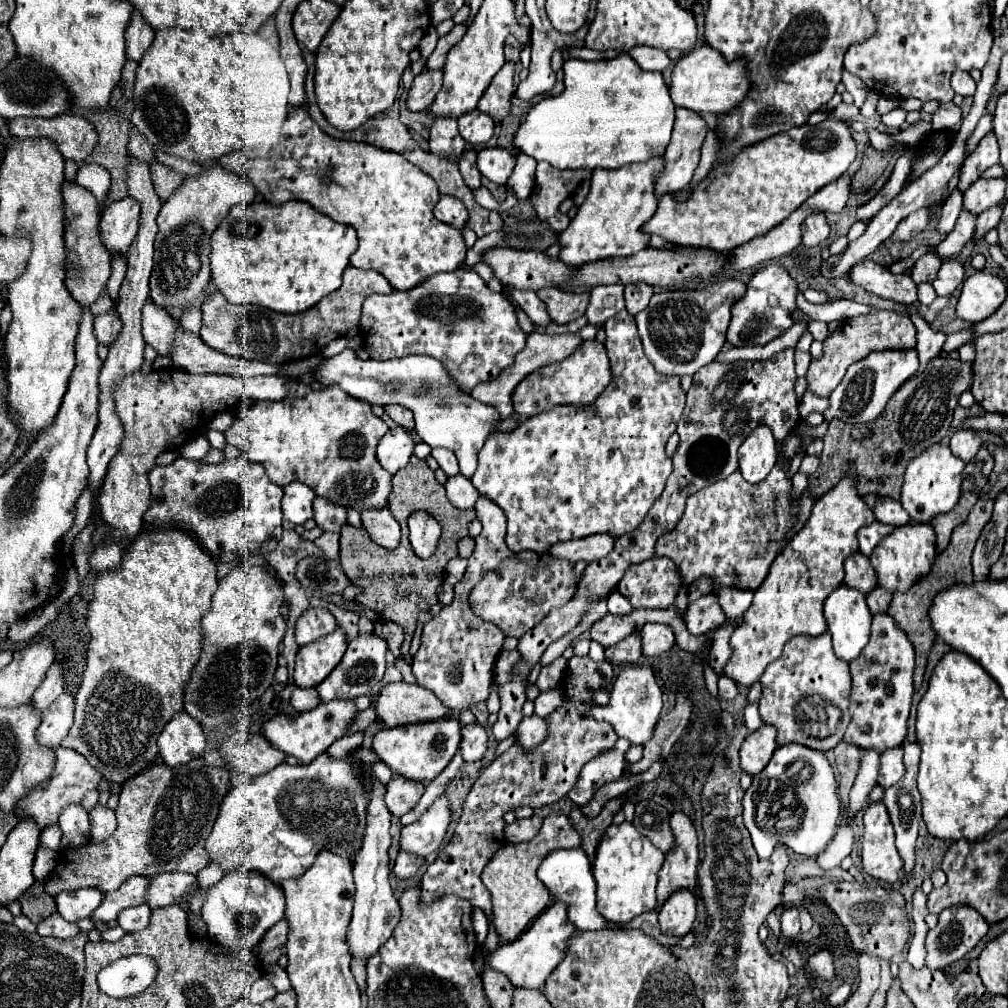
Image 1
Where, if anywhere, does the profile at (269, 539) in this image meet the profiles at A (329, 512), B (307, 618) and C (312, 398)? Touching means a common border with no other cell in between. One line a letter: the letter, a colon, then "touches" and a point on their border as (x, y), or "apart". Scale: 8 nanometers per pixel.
A: apart
B: apart
C: touches (264, 468)

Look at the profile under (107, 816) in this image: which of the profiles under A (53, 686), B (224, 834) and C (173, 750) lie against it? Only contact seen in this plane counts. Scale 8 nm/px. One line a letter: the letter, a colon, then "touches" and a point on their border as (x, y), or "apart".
A: apart
B: apart
C: apart

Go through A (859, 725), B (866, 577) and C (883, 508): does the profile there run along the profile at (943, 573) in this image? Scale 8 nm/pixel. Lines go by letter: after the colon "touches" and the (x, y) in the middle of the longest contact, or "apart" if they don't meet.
A: touches (909, 641)
B: apart
C: apart

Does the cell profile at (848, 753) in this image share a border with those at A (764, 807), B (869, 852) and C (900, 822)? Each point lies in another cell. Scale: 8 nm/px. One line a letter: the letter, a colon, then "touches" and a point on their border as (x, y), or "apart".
A: touches (838, 783)
B: apart
C: apart

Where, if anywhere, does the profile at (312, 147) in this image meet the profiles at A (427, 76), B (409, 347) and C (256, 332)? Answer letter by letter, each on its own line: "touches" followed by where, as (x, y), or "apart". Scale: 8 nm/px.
A: apart
B: touches (428, 277)
C: touches (375, 271)

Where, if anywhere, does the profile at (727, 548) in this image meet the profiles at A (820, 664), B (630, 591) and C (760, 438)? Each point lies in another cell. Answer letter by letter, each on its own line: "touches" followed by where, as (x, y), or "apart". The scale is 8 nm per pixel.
A: apart
B: touches (677, 572)
C: touches (762, 479)

